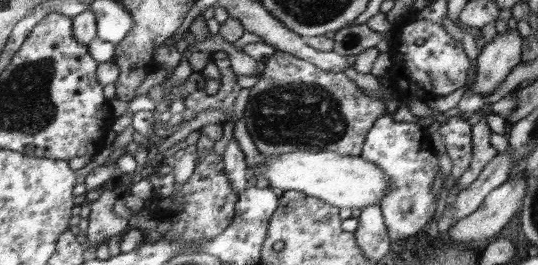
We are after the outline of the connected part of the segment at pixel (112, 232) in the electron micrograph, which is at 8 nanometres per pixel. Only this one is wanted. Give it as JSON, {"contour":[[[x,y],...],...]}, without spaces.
{"contour":[[[113,184],[99,189],[99,194],[100,198],[90,204],[89,224],[84,234],[92,245],[100,244],[104,238],[122,234],[128,228],[129,221],[113,212],[113,205],[122,197]]]}

